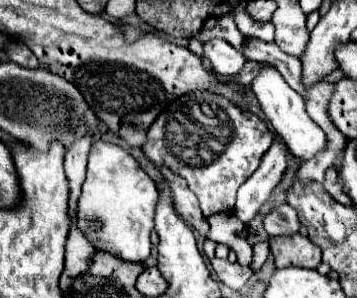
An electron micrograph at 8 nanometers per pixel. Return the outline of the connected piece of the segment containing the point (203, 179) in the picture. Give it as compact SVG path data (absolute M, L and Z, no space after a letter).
M196 91L176 99L156 117L146 133L146 157L186 179L200 201L204 217L232 211L238 187L258 169L262 155L272 145L272 133L256 115L242 111L228 99Z

